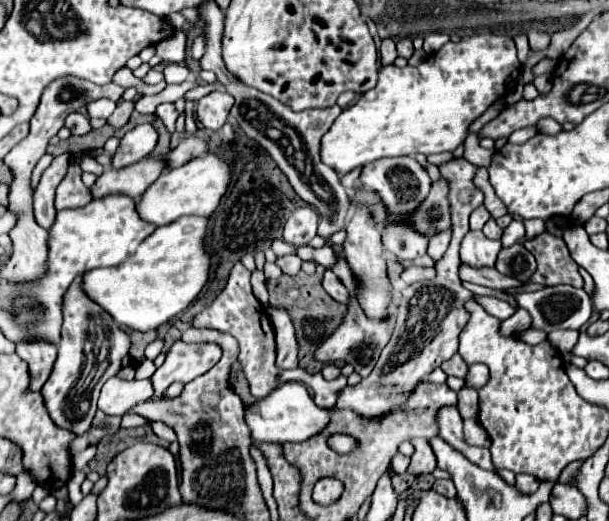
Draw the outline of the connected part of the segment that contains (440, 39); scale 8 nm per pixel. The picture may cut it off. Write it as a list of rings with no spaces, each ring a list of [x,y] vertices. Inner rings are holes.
[[[428,33],[426,37],[424,37],[424,51],[426,51],[426,55],[432,55],[432,53],[436,53],[444,43],[448,43],[450,41],[450,37],[446,35],[446,33]]]

